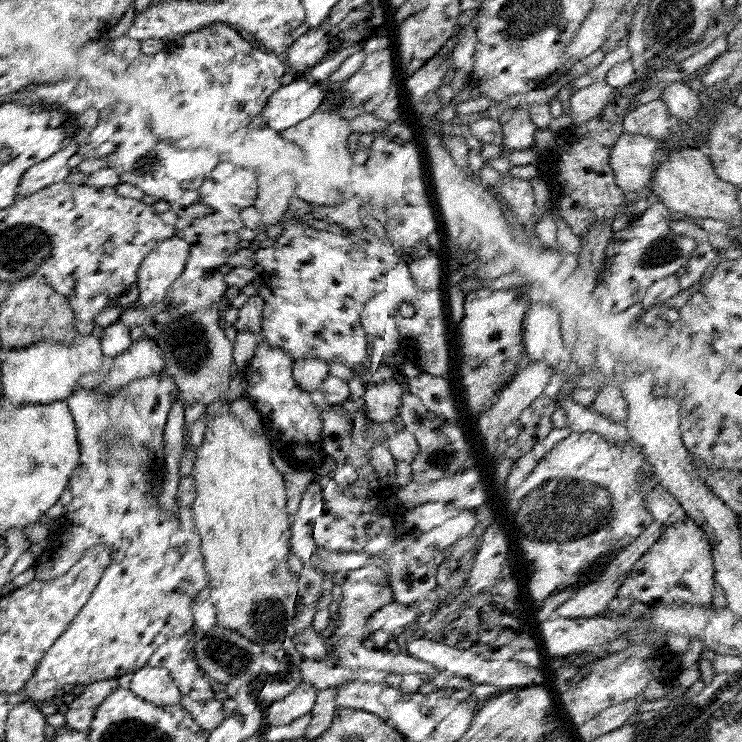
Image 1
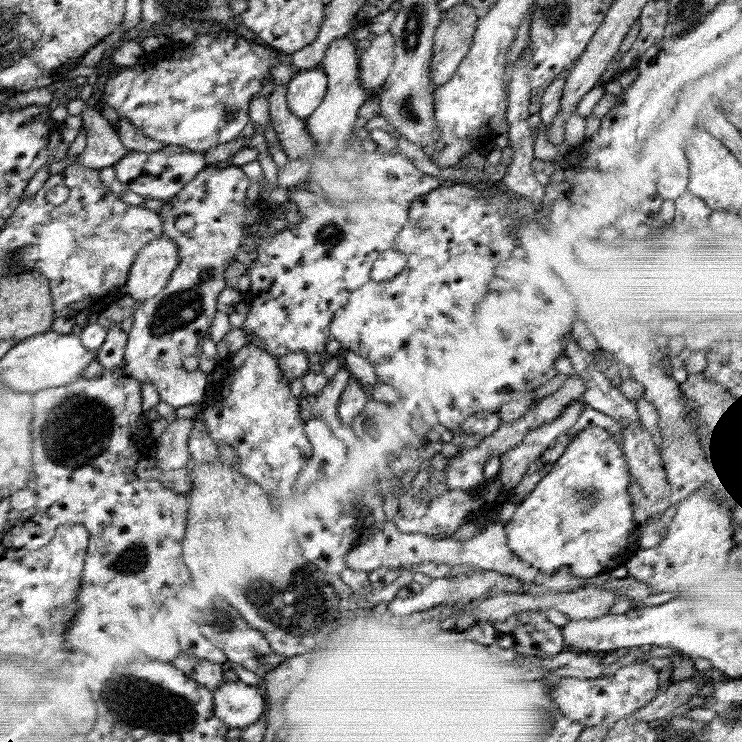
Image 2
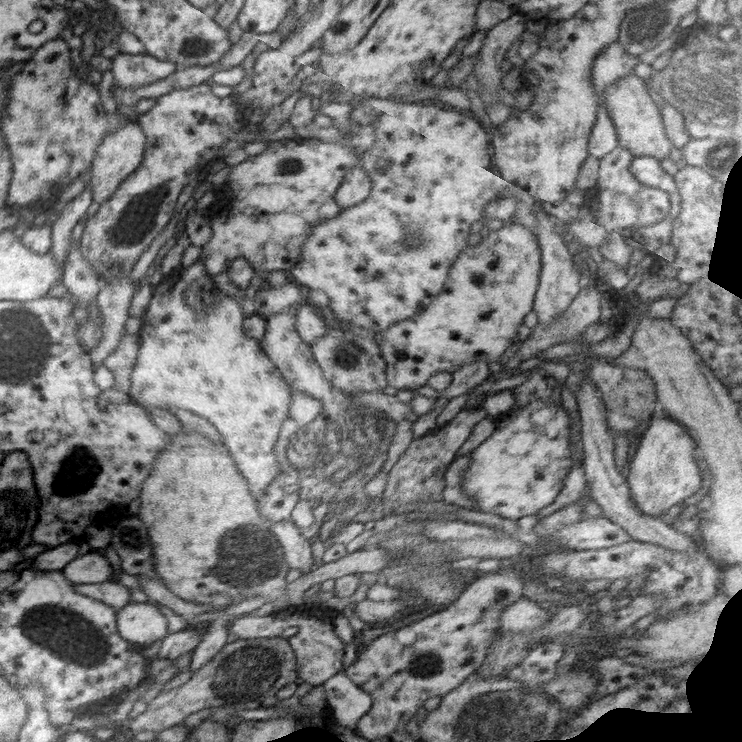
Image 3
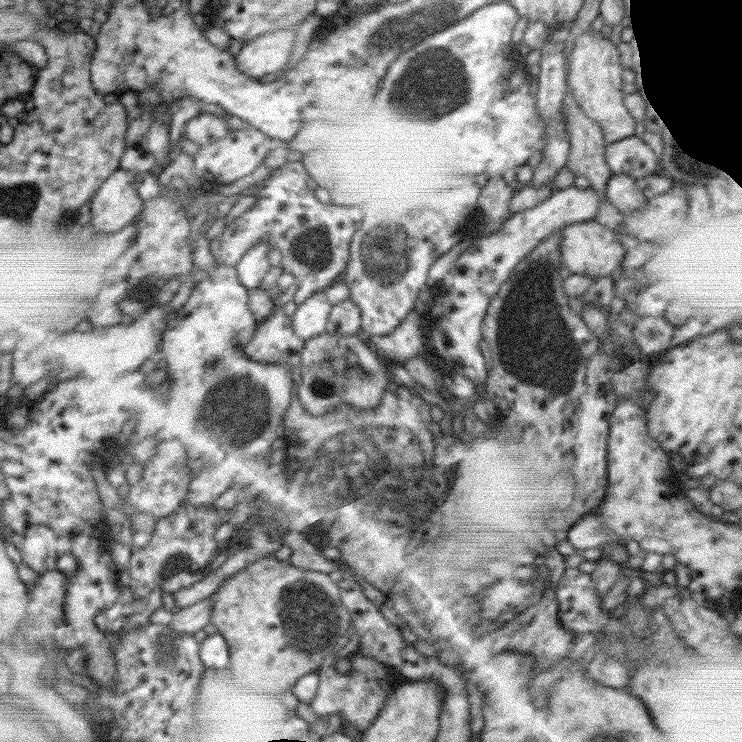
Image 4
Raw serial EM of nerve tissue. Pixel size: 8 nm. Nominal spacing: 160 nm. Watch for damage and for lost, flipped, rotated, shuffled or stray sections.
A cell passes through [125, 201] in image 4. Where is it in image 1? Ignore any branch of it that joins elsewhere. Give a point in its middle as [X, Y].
[161, 268]

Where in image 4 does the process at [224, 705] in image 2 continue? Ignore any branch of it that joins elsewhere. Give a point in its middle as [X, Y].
[214, 652]

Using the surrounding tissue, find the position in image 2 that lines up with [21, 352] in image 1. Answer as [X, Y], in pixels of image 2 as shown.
[0, 356]

